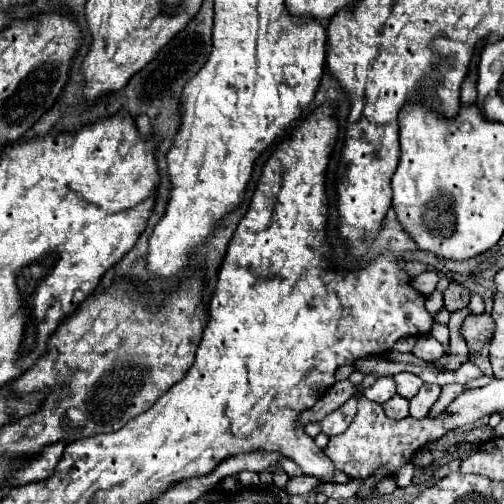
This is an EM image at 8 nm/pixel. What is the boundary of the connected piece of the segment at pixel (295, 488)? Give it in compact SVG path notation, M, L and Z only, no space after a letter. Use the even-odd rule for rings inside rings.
M304 474L304 476L298 476L298 478L288 480L286 490L288 490L288 492L294 492L294 494L308 494L308 492L312 492L318 484L320 484L318 478Z

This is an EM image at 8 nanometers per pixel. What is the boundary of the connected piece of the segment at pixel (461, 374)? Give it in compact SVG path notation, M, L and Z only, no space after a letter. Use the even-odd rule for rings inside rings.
M464 362L456 372L458 372L458 380L460 382L468 382L468 380L484 376L484 372L476 364L472 364L472 362Z

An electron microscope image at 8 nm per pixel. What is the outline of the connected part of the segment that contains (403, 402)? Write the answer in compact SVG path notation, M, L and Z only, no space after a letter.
M396 394L392 400L388 400L386 404L382 404L382 408L384 408L384 412L386 412L388 418L400 420L400 418L410 416L410 414L408 414L408 400L402 398L402 396L398 396L398 394Z

